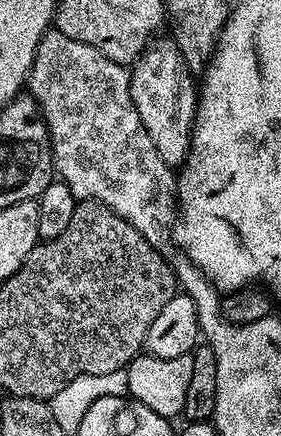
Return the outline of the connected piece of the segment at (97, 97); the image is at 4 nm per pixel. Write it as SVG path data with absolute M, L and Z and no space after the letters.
M48 31L43 34L35 52L33 67L27 76L26 88L35 98L35 102L38 103L39 110L43 113L43 118L47 124L47 130L51 136L51 154L55 160L55 173L58 180L64 181L69 187L69 191L73 191L73 195L79 201L99 201L103 205L109 206L114 213L121 215L121 219L128 221L149 244L156 247L163 247L163 244L168 244L171 241L171 231L177 216L177 201L173 196L177 189L177 177L172 166L165 164L161 155L157 155L157 147L153 147L153 139L149 139L149 135L143 130L143 124L137 115L137 107L133 107L133 95L129 95L128 70L113 59L101 55L101 51L97 51L97 47L89 47L89 43L77 43L77 39L69 39L69 35Z

